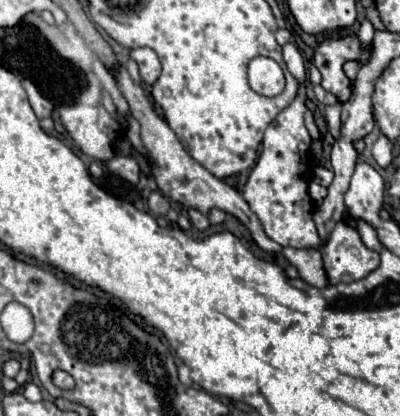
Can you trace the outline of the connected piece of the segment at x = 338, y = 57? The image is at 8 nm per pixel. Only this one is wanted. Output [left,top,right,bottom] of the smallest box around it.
[314,36,370,102]

